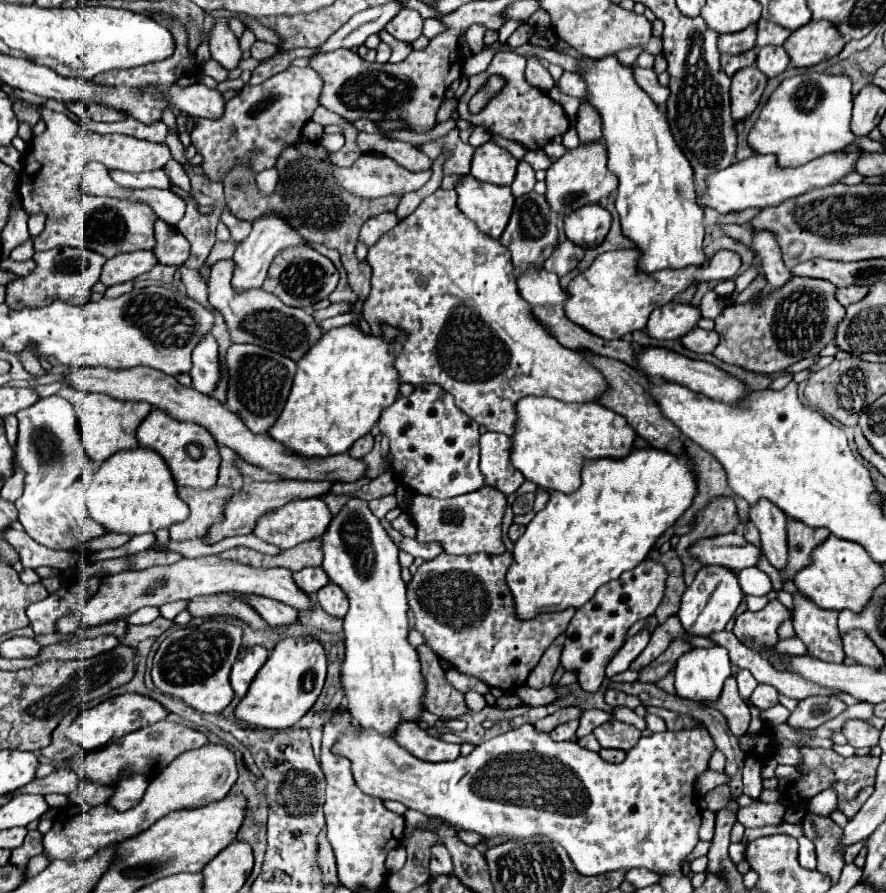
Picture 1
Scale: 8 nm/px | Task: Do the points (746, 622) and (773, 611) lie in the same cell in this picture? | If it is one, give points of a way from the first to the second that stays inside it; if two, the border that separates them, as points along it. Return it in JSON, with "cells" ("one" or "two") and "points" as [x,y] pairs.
{"cells":"one","points":[[769,626]]}

